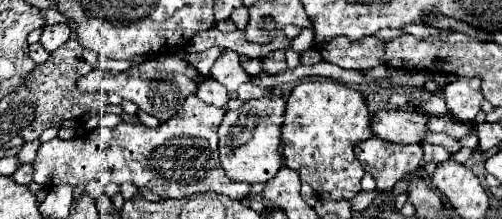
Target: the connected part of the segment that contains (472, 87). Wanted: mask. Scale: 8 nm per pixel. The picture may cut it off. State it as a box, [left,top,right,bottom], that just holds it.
[444,78,484,122]

